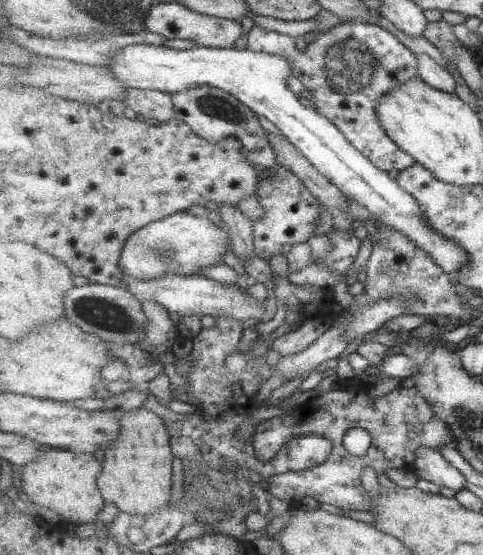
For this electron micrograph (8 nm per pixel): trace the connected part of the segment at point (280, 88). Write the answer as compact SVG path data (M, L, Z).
M134 44L120 49L108 63L115 76L133 89L160 90L175 94L184 88L207 85L231 93L244 105L263 115L275 125L286 139L293 143L322 175L337 185L343 193L370 211L371 217L404 232L412 241L425 249L446 272L456 276L467 264L467 253L455 241L431 228L423 216L416 198L392 179L387 171L374 165L368 156L352 145L335 122L324 117L318 109L308 107L290 91L286 77L291 75L292 62L284 56L274 56L250 49L210 48L194 46L184 51L159 45Z

